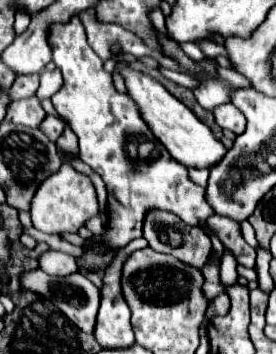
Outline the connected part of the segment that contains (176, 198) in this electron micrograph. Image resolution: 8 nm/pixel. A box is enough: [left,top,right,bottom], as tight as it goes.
[48,16,214,248]

